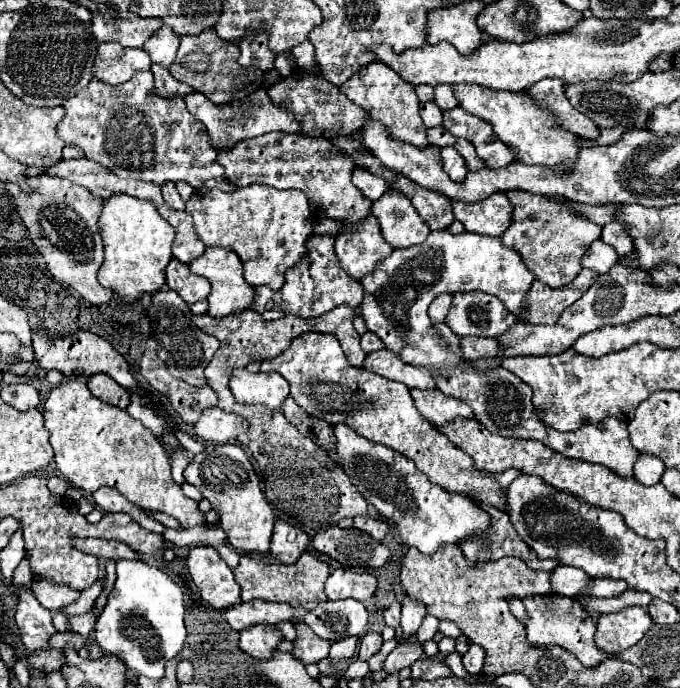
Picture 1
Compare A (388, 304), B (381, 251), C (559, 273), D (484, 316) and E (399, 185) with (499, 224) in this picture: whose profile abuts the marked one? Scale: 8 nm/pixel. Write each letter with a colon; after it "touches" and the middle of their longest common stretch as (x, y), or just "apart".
A: touches (483, 234)
B: apart
C: touches (510, 215)
D: apart
E: touches (452, 211)

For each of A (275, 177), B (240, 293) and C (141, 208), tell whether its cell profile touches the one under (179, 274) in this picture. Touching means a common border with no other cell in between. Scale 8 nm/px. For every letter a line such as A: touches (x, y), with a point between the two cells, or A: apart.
A: apart
B: touches (203, 277)
C: touches (165, 271)

